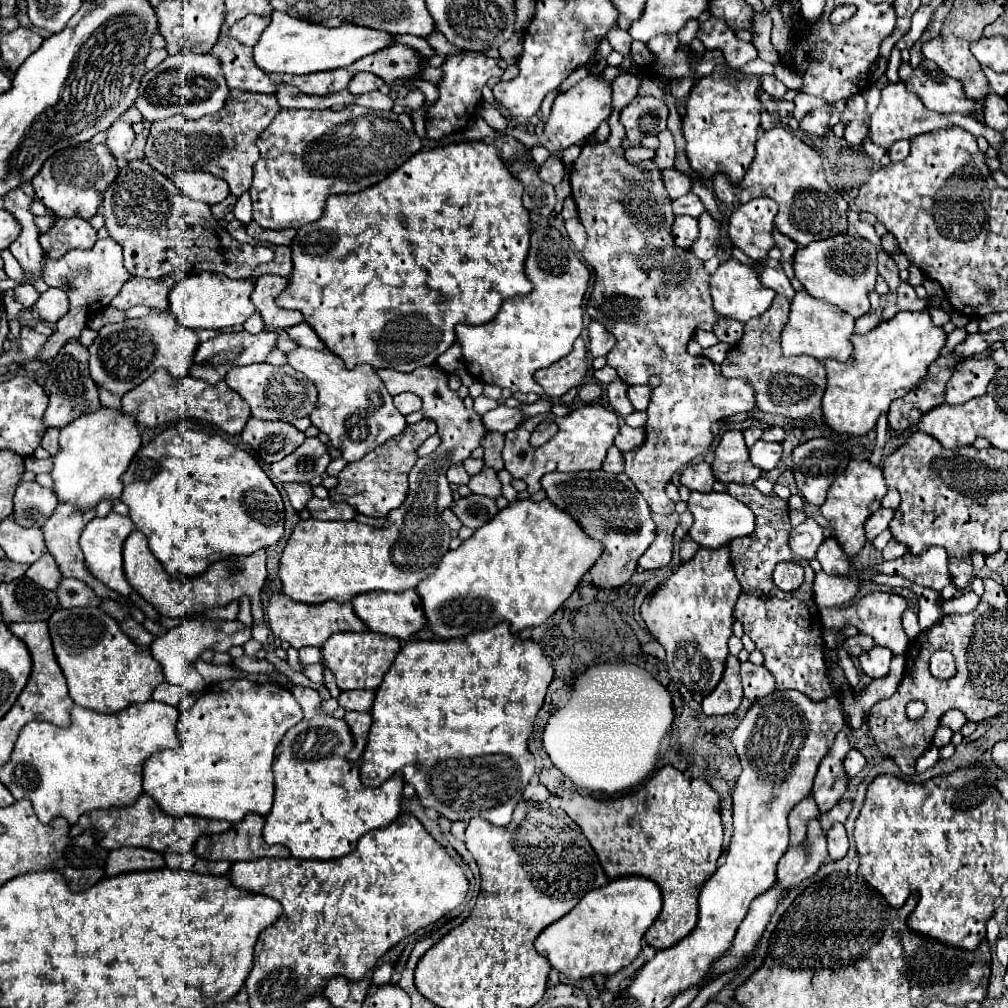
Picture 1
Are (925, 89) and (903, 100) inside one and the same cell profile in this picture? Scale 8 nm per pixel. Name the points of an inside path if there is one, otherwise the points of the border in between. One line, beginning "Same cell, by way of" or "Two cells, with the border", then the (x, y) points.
Two cells, with the border (901, 81), (906, 84), (909, 92), (917, 94), (923, 101), (923, 104), (933, 112), (971, 115)

